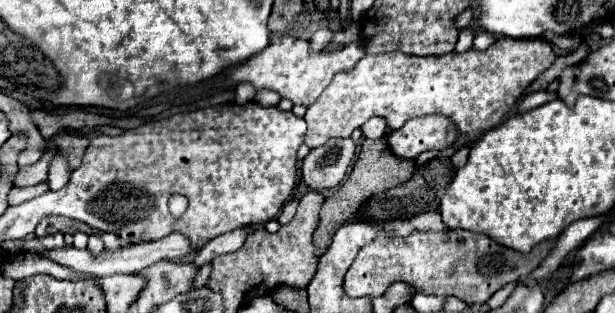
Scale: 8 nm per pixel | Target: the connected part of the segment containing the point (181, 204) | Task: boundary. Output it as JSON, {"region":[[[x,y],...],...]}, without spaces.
{"region":[[[174,194],[169,198],[169,210],[174,217],[180,217],[188,207],[188,200],[185,196]]]}

